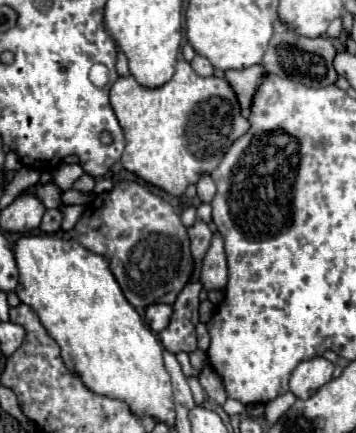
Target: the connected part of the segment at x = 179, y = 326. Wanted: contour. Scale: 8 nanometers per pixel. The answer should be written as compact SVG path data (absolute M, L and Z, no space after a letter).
M190 280L182 294L178 294L176 302L174 302L174 314L170 324L166 326L166 330L162 330L160 342L164 344L166 350L178 354L178 352L194 352L196 346L196 324L198 324L198 296L202 290L202 282L200 280Z

